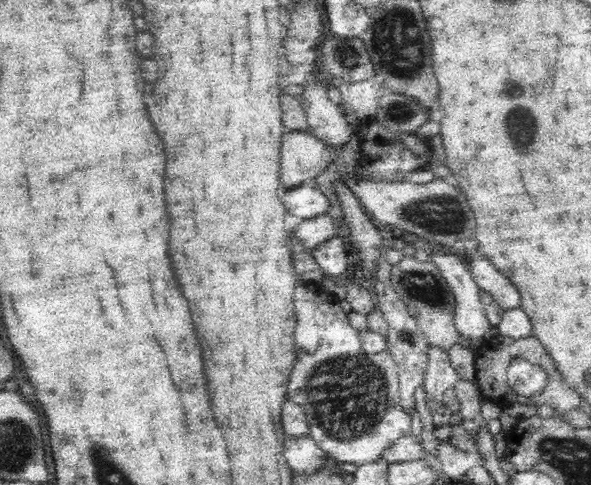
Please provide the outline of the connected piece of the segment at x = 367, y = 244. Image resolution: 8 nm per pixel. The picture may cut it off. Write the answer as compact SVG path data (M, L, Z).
M339 178L332 185L344 213L343 221L351 231L351 241L348 244L355 245L361 251L364 271L359 276L371 280L375 273L375 261L383 253L384 238L371 222L370 215L355 196L355 192Z

